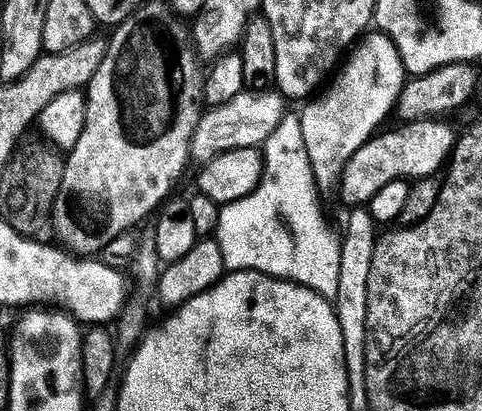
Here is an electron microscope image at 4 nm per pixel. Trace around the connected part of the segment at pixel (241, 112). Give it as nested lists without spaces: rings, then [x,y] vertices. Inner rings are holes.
[[[248,88],[236,94],[229,103],[211,107],[200,118],[198,129],[192,141],[192,159],[195,163],[207,164],[218,156],[231,150],[250,148],[251,150],[263,147],[272,127],[270,110],[283,111],[286,99],[283,94],[272,88]],[[228,134],[232,134],[232,142],[228,142]]]

